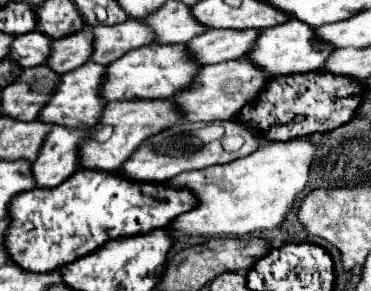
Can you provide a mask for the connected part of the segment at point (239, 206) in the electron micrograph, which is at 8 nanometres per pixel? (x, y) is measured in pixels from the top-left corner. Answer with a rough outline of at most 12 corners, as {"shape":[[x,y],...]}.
{"shape":[[273,141],[175,175],[201,203],[167,229],[243,237],[277,227],[315,149]]}

